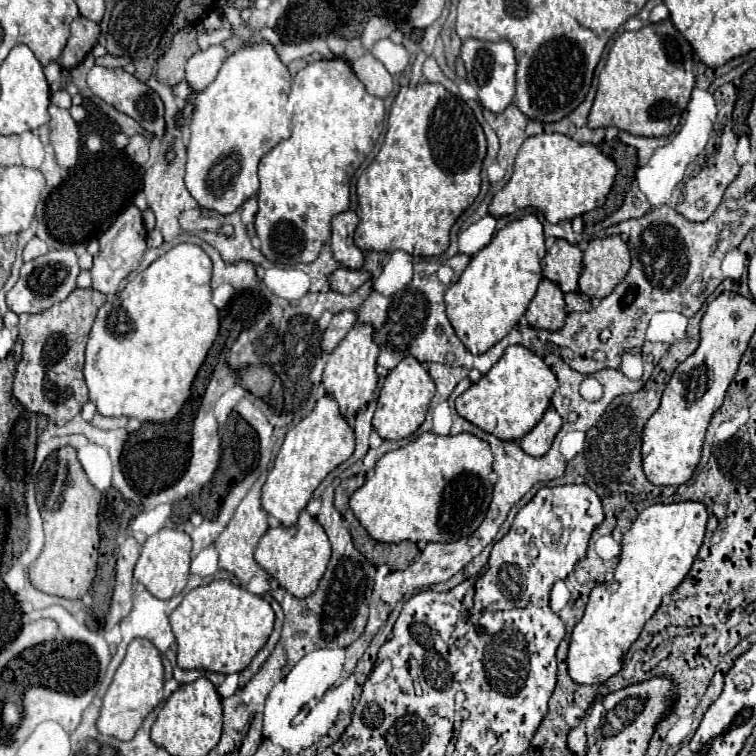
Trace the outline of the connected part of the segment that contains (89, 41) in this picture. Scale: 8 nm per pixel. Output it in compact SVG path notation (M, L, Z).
M78 15L70 23L70 39L68 39L64 51L60 53L60 57L56 59L60 63L60 67L72 69L78 63L82 63L82 59L98 43L98 35L100 35L100 27L94 21L88 21L86 17Z

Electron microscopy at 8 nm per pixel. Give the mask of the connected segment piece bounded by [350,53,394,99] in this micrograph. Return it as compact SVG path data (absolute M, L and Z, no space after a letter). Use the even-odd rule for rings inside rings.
M366 53L360 59L352 61L350 65L354 65L354 73L366 85L368 93L372 93L376 97L382 97L382 99L392 93L394 79L392 79L392 75L386 71L386 67L376 57Z

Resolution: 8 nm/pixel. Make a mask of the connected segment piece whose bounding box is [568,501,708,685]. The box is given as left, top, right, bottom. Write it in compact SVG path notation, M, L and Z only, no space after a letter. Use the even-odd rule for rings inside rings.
M682 501L682 503L668 503L668 505L656 503L644 509L636 517L630 531L622 539L622 553L614 571L614 581L604 583L602 585L604 591L590 593L590 601L586 605L584 617L580 619L580 623L576 623L572 631L570 651L568 651L568 673L576 683L580 685L604 683L608 677L620 671L626 651L638 639L646 621L656 613L656 609L662 603L662 597L674 591L682 583L682 579L688 575L704 539L706 521L708 521L706 505L698 501Z

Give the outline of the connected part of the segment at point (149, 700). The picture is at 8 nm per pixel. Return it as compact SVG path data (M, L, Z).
M138 637L128 645L126 657L116 669L114 679L102 699L102 709L100 709L100 719L98 719L100 733L118 737L122 741L130 741L136 735L144 717L164 698L162 657L160 651L154 647L154 643L148 639Z

